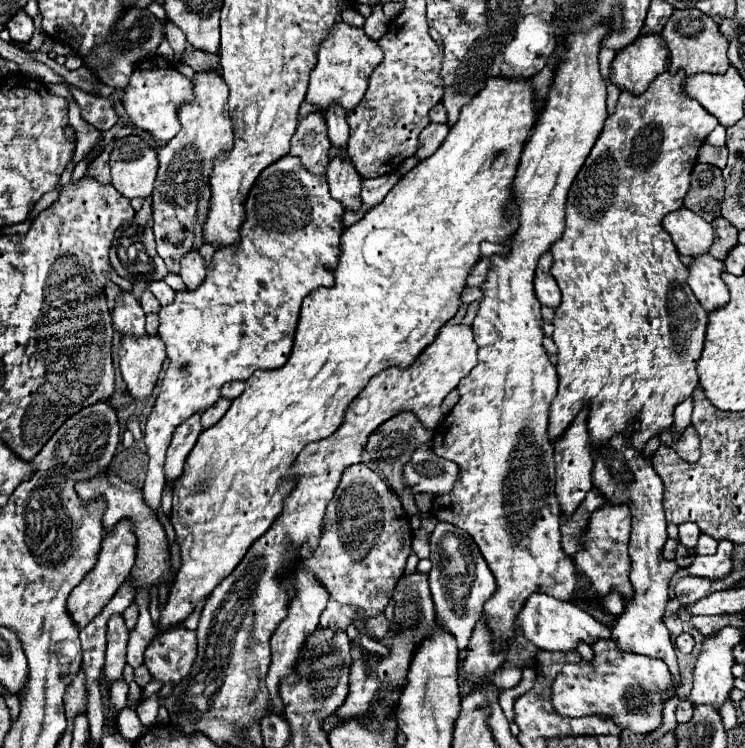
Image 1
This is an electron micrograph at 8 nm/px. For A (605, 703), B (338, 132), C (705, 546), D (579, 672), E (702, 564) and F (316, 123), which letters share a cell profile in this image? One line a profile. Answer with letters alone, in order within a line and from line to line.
A D
B
C
E
F

